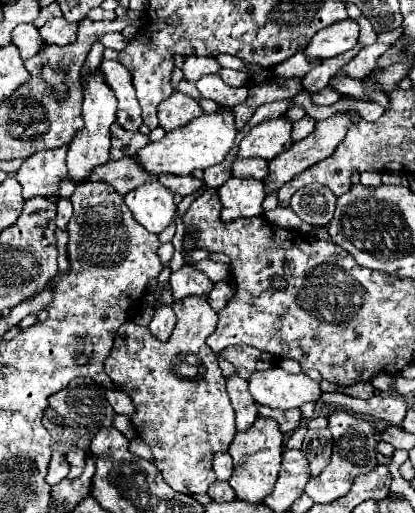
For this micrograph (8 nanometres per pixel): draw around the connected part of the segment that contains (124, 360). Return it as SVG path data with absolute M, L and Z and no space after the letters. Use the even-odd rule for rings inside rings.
M195 295L175 301L175 315L177 325L169 343L157 343L157 339L149 335L147 327L141 327L133 321L123 323L117 333L111 355L107 357L105 373L113 379L117 387L121 387L133 399L137 411L131 417L131 423L137 429L137 435L145 439L145 443L149 443L155 455L155 465L161 471L163 479L179 493L197 495L207 493L209 485L215 481L215 473L211 467L213 453L227 451L237 433L235 411L225 391L225 379L221 375L217 355L209 351L209 345L205 343L205 339L217 327L217 313L211 309L209 297Z

